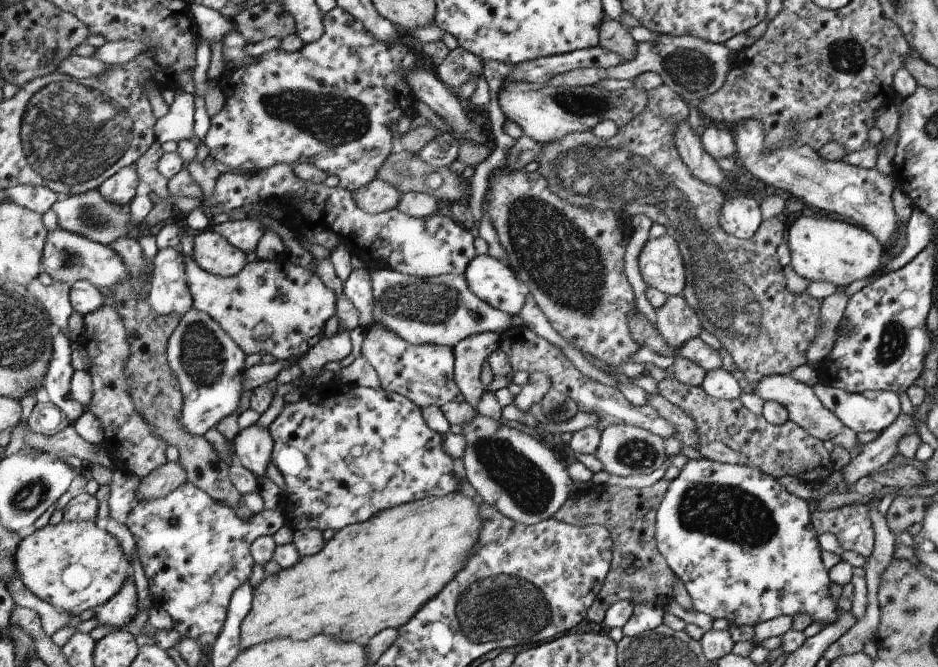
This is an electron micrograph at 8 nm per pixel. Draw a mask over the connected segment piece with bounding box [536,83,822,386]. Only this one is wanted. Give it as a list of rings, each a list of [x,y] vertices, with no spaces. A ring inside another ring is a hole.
[[[665,83],[648,91],[648,98],[648,108],[619,128],[610,140],[597,138],[590,131],[569,133],[558,142],[545,144],[536,160],[537,172],[549,180],[553,190],[568,204],[614,210],[622,219],[643,214],[652,223],[664,226],[666,233],[676,240],[682,254],[686,274],[684,300],[698,314],[702,329],[716,336],[732,354],[746,380],[754,386],[765,377],[793,374],[798,366],[808,363],[806,350],[820,328],[822,300],[812,298],[808,292],[792,294],[786,290],[783,267],[776,255],[777,247],[784,243],[784,217],[763,220],[755,236],[747,240],[727,234],[720,225],[720,212],[726,195],[716,186],[695,178],[677,152],[674,132],[680,122],[688,122],[687,102]]]

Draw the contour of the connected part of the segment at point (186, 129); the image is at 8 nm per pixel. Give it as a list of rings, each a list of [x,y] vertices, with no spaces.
[[[176,90],[175,100],[170,110],[157,123],[157,140],[160,144],[180,140],[194,140],[196,145],[200,140],[194,133],[194,98],[192,94]]]

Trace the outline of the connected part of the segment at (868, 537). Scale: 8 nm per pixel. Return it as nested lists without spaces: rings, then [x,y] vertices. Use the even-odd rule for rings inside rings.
[[[853,504],[828,512],[811,513],[812,526],[818,537],[831,535],[840,542],[844,551],[853,551],[869,558],[874,549],[874,532],[870,519],[870,506]]]

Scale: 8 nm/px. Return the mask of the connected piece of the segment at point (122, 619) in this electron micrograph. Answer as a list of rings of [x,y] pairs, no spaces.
[[[131,575],[130,580],[122,586],[120,593],[105,603],[98,613],[96,619],[98,626],[110,625],[113,631],[128,625],[140,613],[137,609],[137,590],[135,578]]]

